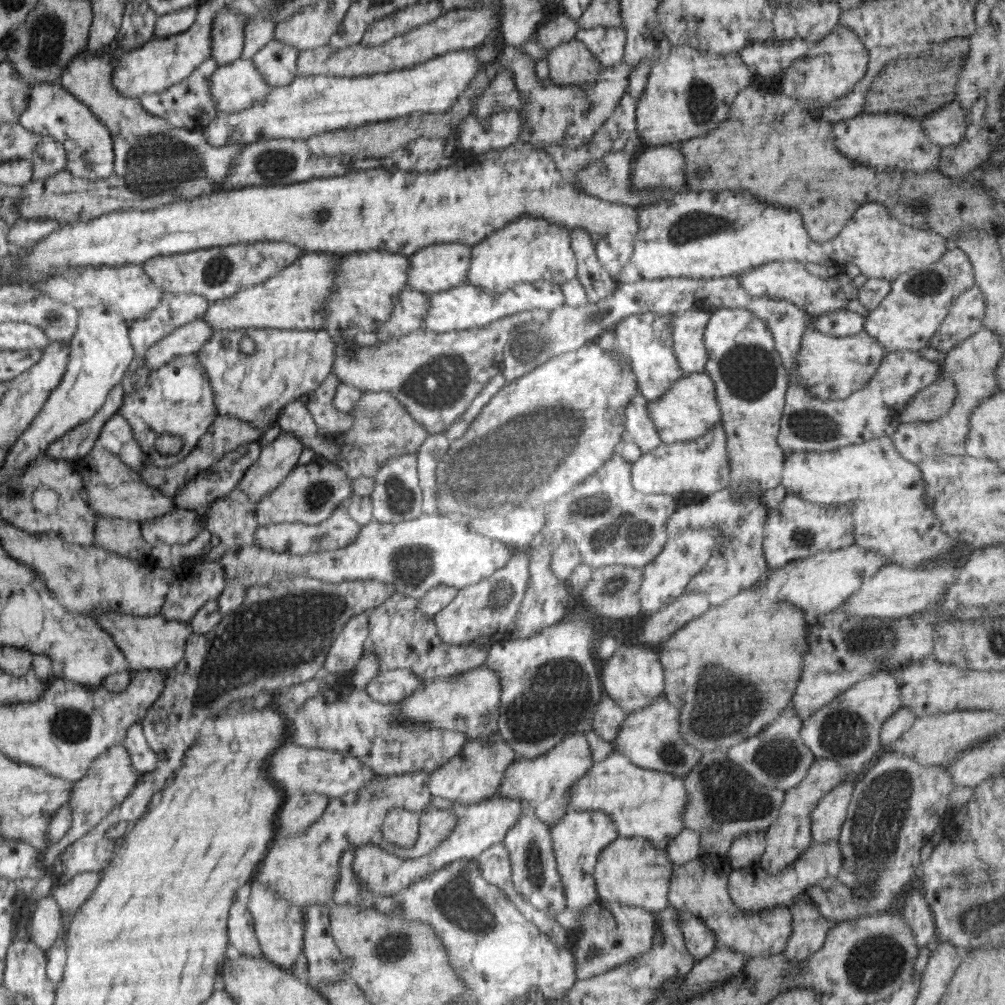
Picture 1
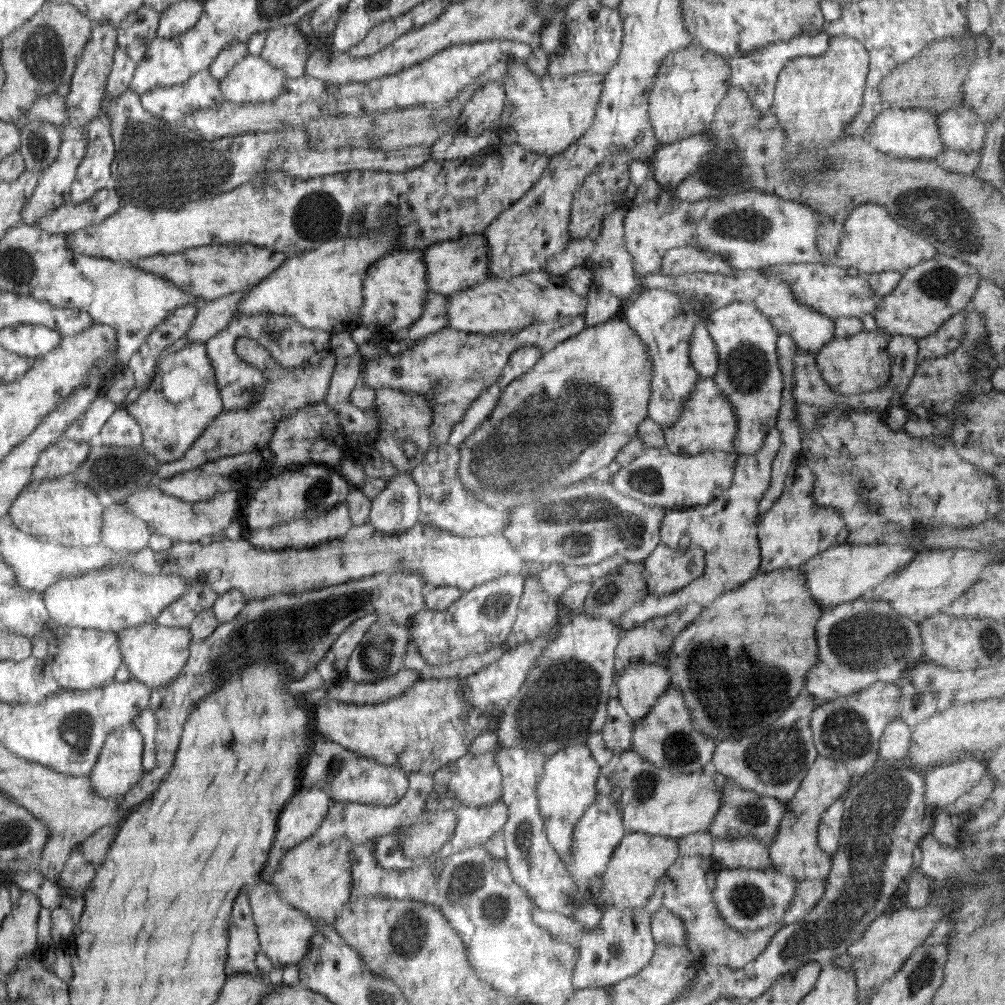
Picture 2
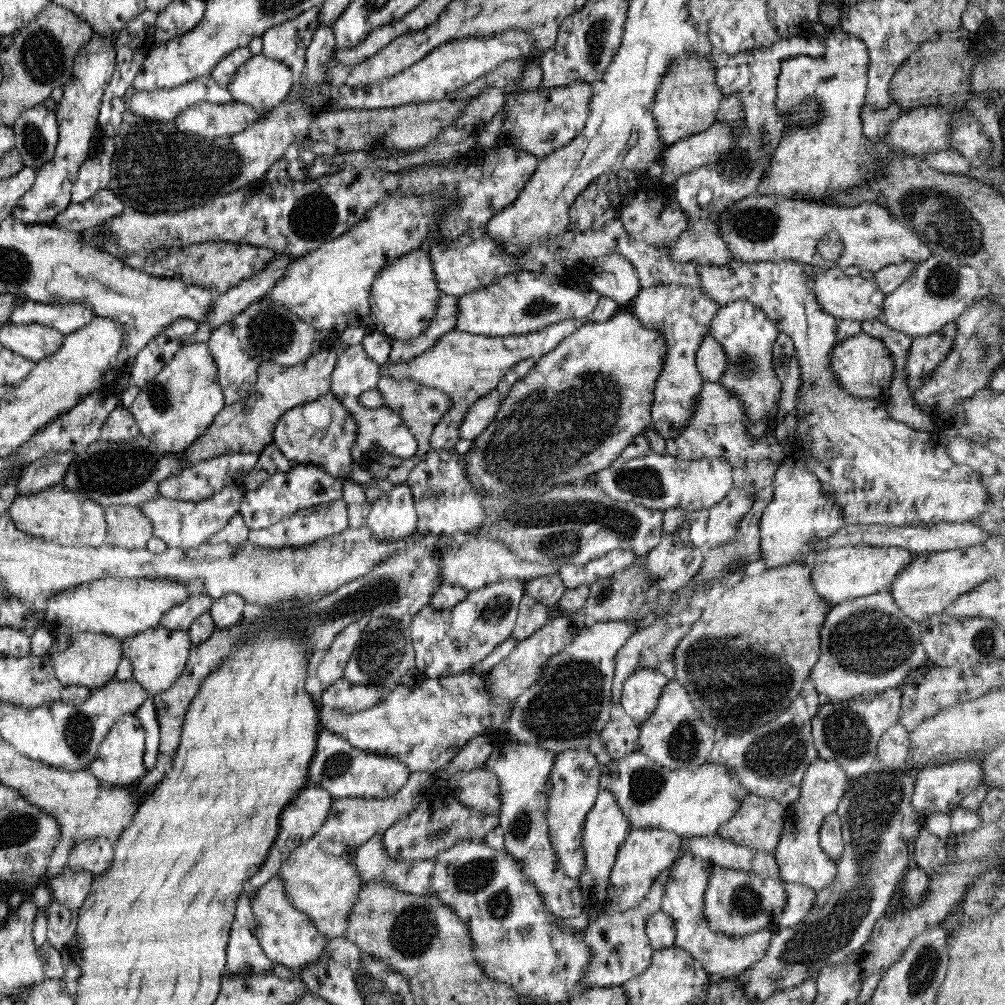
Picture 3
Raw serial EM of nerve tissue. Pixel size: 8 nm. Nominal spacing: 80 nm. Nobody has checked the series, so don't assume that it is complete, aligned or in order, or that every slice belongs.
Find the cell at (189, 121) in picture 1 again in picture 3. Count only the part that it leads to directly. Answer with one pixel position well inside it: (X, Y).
(162, 105)

